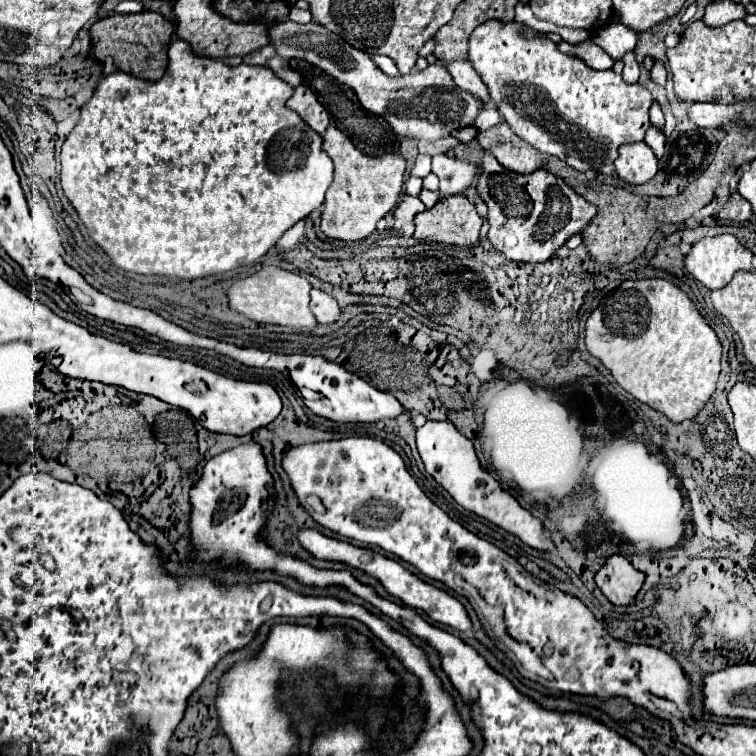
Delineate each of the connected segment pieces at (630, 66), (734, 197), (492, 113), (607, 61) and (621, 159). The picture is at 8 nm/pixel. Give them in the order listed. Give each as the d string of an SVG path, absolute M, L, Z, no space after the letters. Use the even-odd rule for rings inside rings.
M629 51L623 59L623 79L627 81L627 83L635 83L637 79L639 79L639 65L637 65L637 59L635 59L635 53L633 51Z
M733 191L733 193L731 193L729 201L727 201L727 203L721 207L721 211L719 211L719 219L739 221L739 223L749 221L749 219L751 219L751 215L753 215L753 211L751 211L749 201L747 201L747 199L743 199L737 191Z
M487 105L487 107L483 109L483 113L481 113L479 117L475 117L473 127L479 129L479 131L485 131L485 129L491 129L491 127L495 127L495 125L499 125L499 123L501 123L499 111L493 109L493 105Z
M585 41L585 43L579 43L579 45L571 45L571 55L583 59L589 67L593 69L613 69L613 59L599 47L595 45L593 41Z
M643 141L623 145L615 161L615 173L629 185L643 185L651 181L657 173L657 159Z

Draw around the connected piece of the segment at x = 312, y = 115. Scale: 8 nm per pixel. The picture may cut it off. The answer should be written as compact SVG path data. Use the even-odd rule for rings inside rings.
M299 85L295 87L291 99L287 101L287 107L293 109L295 113L299 113L299 117L313 129L317 131L319 135L325 133L327 125L329 125L329 113L325 111L325 107L317 101L315 93L305 87L305 85Z

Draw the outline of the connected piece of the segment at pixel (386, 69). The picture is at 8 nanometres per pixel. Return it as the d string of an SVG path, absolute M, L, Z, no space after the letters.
M379 55L379 57L373 57L373 63L385 73L385 75L389 75L389 77L399 77L401 73L399 73L399 69L395 67L395 63L389 59L389 57L383 57L383 55Z

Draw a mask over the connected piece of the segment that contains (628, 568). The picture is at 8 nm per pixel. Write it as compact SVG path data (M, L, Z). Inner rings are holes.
M623 555L609 557L605 567L601 567L595 575L597 587L613 605L633 605L643 581L645 575L633 569L633 565Z

